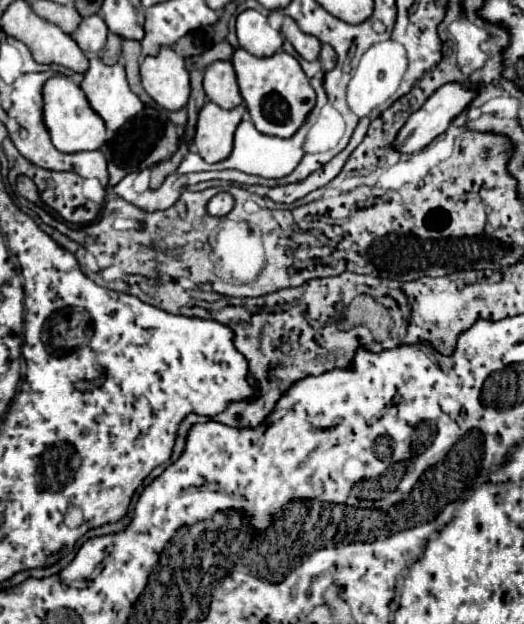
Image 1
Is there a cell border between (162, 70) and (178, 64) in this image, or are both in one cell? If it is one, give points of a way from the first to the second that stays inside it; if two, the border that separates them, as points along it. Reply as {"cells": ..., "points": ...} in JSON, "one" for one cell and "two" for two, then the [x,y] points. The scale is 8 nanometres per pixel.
{"cells":"one","points":[[170,63]]}

